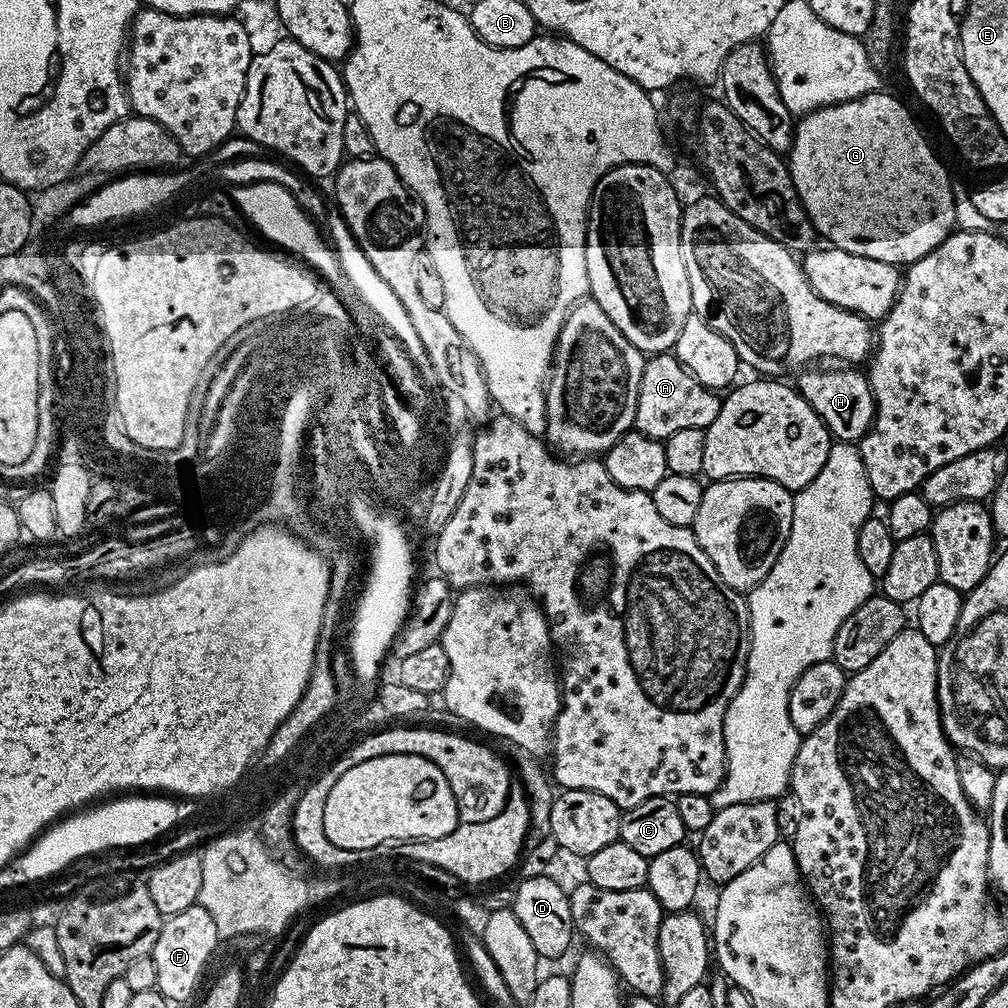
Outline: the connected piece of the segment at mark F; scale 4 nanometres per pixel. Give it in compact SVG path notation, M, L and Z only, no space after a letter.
M199 902L190 906L190 910L182 910L182 914L167 917L158 934L158 942L154 942L151 955L154 967L158 969L156 991L161 992L169 1002L190 999L204 976L208 959L216 952L216 940L220 939L220 932L210 910L203 908Z

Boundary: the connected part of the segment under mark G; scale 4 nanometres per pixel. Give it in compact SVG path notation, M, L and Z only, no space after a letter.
M886 91L867 93L860 99L801 115L786 163L806 214L831 247L862 258L907 266L930 254L956 228L954 184L948 181L948 172L932 153L927 138L916 129L915 118L904 109L902 101Z

